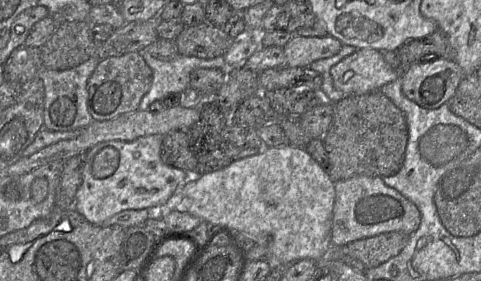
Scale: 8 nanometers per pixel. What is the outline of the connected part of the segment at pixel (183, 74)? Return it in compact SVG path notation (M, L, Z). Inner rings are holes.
M144 50L139 52L152 70L152 83L139 104L139 110L148 110L151 103L170 94L180 94L189 86L191 73L199 68L228 70L223 56L202 59L177 55L170 60L160 60Z

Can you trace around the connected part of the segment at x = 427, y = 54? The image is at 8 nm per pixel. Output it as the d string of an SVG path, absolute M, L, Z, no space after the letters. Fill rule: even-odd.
M441 30L424 36L406 41L397 53L403 67L409 67L414 63L422 63L430 58L445 58L455 60L455 49L448 36Z

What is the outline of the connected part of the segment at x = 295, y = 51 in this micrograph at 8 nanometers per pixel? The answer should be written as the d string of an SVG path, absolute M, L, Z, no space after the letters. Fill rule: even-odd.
M294 35L283 47L285 65L288 67L309 67L317 60L336 55L342 46L341 41L330 35L325 37Z

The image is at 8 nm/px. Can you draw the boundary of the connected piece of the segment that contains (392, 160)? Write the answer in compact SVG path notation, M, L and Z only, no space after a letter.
M379 91L349 95L333 105L333 120L322 138L329 157L331 180L335 183L358 175L388 177L397 174L404 163L409 137L404 113Z

